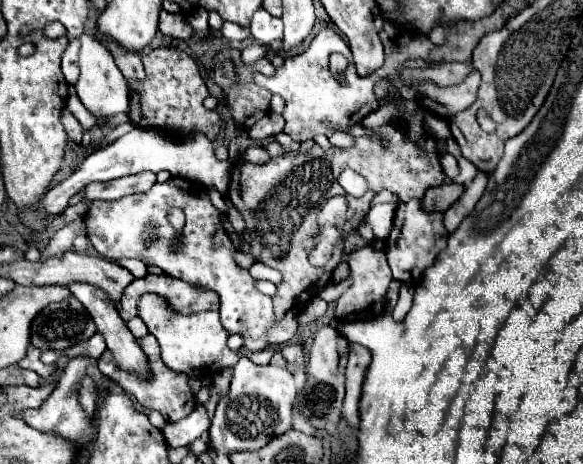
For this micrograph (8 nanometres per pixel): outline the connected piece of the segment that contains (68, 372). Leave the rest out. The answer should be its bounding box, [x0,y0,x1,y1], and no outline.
[22,357,96,447]

